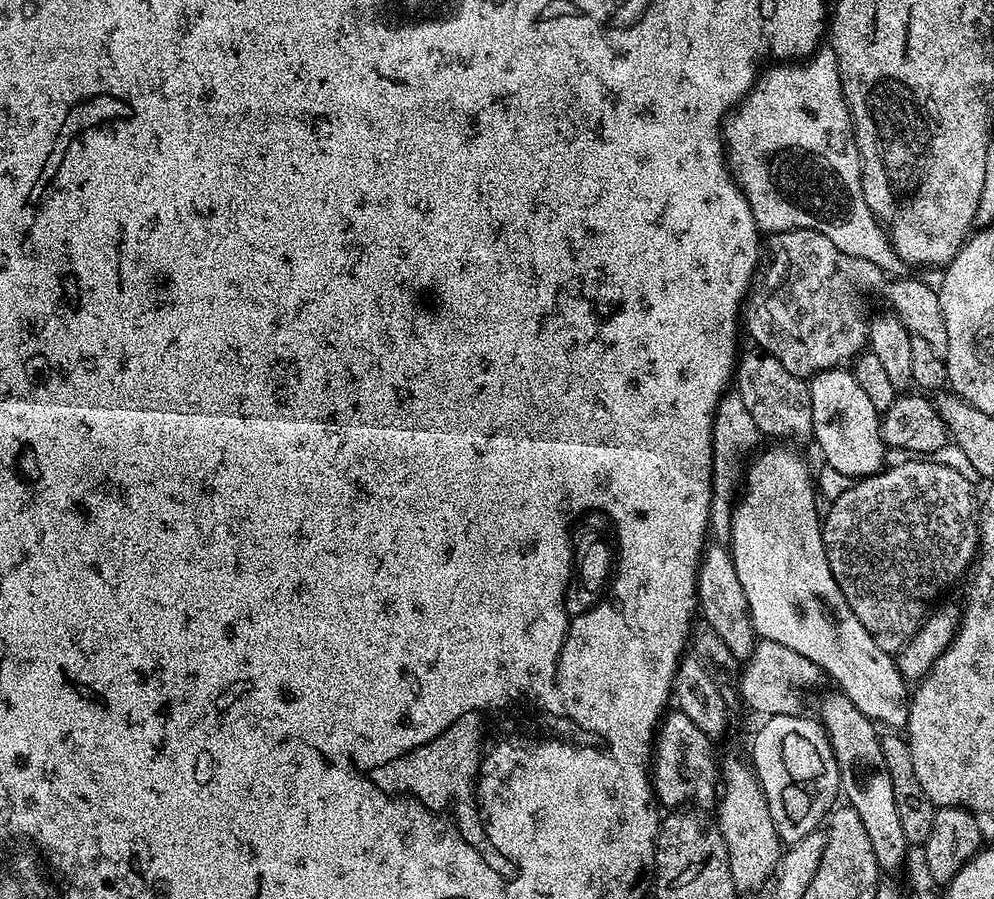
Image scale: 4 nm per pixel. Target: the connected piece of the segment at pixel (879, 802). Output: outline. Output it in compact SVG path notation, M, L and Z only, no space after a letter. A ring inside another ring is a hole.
M831 690L820 700L818 719L824 725L824 733L838 762L840 790L847 807L853 808L866 826L870 846L874 846L874 858L881 873L896 872L904 864L904 855L910 851L907 838L902 834L902 818L898 818L898 806L894 802L894 786L886 766L884 751L880 745L881 733L877 725L846 694Z

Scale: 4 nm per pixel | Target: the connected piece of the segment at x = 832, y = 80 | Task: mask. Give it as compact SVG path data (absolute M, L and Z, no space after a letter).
M821 46L803 62L780 62L769 67L763 73L762 79L753 84L752 91L736 105L734 111L727 117L726 127L723 129L722 135L726 145L728 166L732 169L737 184L744 191L744 197L748 199L748 205L754 214L754 222L760 227L761 233L785 232L795 228L818 230L818 234L826 234L826 238L830 238L830 242L834 242L834 246L838 246L838 250L842 250L848 256L862 258L866 262L874 262L874 266L878 266L880 271L885 274L891 274L891 272L896 272L892 274L900 274L903 273L900 271L905 271L906 265L903 260L898 258L891 240L888 239L884 225L876 219L876 216L870 210L870 206L866 204L866 198L862 190L860 151L856 145L856 135L852 132L852 116L848 112L848 103L844 101L835 48Z

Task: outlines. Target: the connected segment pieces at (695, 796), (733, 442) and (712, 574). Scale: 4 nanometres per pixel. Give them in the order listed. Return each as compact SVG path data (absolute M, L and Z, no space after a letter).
M672 710L661 719L654 737L654 759L650 764L650 776L654 781L655 799L665 809L679 809L683 800L693 800L697 804L693 805L700 810L717 807L718 760L712 757L712 746L714 740L698 730L686 714Z
M729 390L725 392L720 400L720 405L716 408L716 415L712 418L712 495L713 499L710 506L711 531L715 539L720 542L727 542L730 538L730 522L732 521L733 505L720 500L720 496L728 496L732 492L732 487L739 485L742 480L742 464L740 468L740 455L747 448L757 447L756 439L758 433L754 426L754 418L746 410L746 405L742 403L739 392Z
M712 542L707 545L696 581L696 602L703 623L714 626L715 632L722 637L722 642L726 642L730 654L734 654L737 661L746 661L758 637L748 616L746 594L742 594L742 582L738 582L738 570L734 570L732 553L723 543Z

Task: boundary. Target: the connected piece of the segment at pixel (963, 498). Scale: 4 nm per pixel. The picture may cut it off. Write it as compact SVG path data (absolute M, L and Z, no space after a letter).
M908 458L905 464L896 464L885 467L875 476L866 476L855 481L853 488L848 488L832 505L822 520L824 529L824 545L826 546L826 558L830 562L830 570L834 574L834 582L838 582L838 590L850 602L850 610L866 626L870 638L882 646L882 650L896 654L901 648L911 643L917 631L930 615L930 609L937 603L936 599L959 578L960 575L969 571L970 565L978 555L978 496L972 493L973 481L967 480L959 468L951 468L940 463L936 458Z

